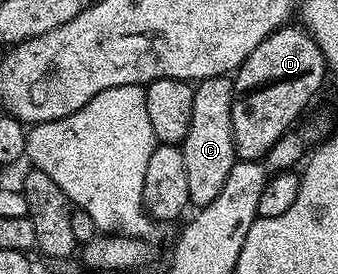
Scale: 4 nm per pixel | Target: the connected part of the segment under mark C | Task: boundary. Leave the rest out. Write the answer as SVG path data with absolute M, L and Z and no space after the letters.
M218 75L198 80L194 84L193 121L189 121L189 133L181 144L185 157L185 173L189 176L189 197L196 208L209 205L225 185L229 169L237 160L233 141L233 117L231 97L233 83L230 78Z

